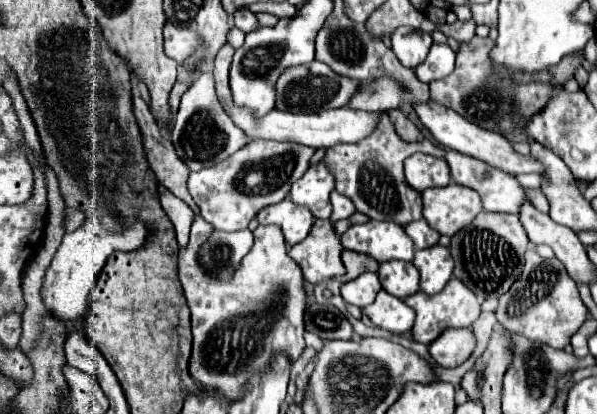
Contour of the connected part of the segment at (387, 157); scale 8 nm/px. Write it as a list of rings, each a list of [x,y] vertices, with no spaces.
[[[383,114],[375,132],[357,144],[337,144],[327,150],[325,162],[335,174],[337,192],[349,196],[357,206],[357,212],[367,214],[373,220],[393,220],[401,226],[423,218],[421,192],[413,190],[403,176],[403,160],[415,152],[439,156],[443,150],[431,142],[403,142],[389,116]]]

